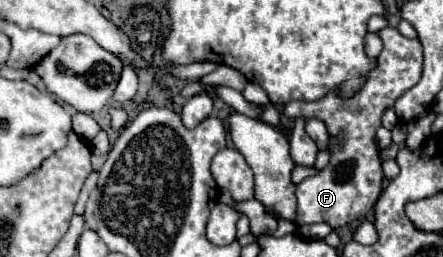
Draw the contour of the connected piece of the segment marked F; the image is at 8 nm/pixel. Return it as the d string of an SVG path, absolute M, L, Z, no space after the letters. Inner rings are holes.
M390 26L382 28L380 32L382 38L386 38L386 46L376 58L376 66L368 72L368 78L364 78L364 86L360 86L352 98L340 98L340 90L332 90L332 94L326 94L316 102L294 100L284 108L290 118L304 116L324 120L330 132L332 156L328 166L320 170L318 176L306 178L302 184L298 184L296 226L326 222L332 228L342 228L354 220L362 220L382 192L384 174L374 136L380 126L382 112L392 106L402 92L418 82L422 70L422 44L418 40L404 38L396 28Z

